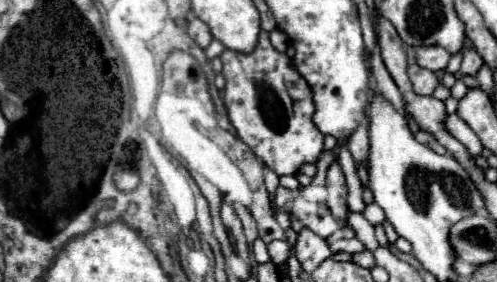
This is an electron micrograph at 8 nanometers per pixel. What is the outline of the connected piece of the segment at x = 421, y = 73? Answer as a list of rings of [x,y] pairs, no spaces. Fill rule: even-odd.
[[[412,62],[408,66],[408,74],[410,74],[410,80],[412,80],[412,86],[414,86],[414,92],[416,94],[422,94],[422,96],[430,96],[434,92],[434,88],[438,86],[438,78],[432,70],[426,70],[426,68],[420,68],[416,62]]]

